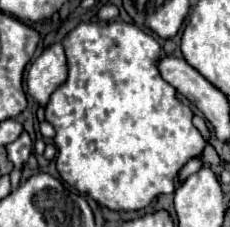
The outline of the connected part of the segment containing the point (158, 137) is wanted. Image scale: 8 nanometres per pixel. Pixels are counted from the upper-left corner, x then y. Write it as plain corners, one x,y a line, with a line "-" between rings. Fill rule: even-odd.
110,21
110,23
80,23
76,29
72,29
64,39
62,39
64,51
66,51
66,59
68,59
68,69
70,69
70,77
66,79
66,85
62,85
62,89
54,91
54,97
50,97
50,105
46,107
46,121
56,129
56,167
60,177
76,187
80,193
88,193
94,201
98,201
100,205
106,205
112,211
140,211
144,209
154,197
162,195
162,193
174,193
176,185
174,181
178,179
180,169
198,153
204,151
206,147
206,139
200,135
200,131
194,127
192,123
192,109
186,101
180,99
178,91
166,83
158,71
158,57
162,57
160,53
160,45
158,41
144,33
140,27
132,25
132,23
124,23
124,21

